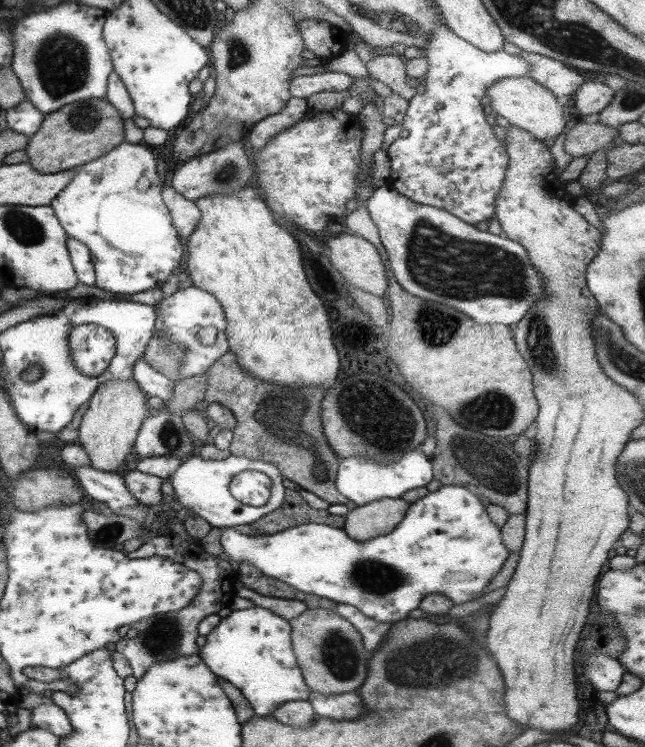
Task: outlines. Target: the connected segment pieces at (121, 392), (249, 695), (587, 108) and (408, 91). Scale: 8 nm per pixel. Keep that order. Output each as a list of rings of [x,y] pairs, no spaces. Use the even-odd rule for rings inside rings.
[[[132,379],[106,380],[97,386],[95,392],[88,399],[86,411],[82,414],[78,428],[77,444],[86,452],[90,460],[90,466],[103,472],[113,473],[125,457],[130,454],[134,446],[139,427],[143,419],[148,416],[146,407],[146,395],[139,388],[139,385]]]
[[[253,605],[250,608],[231,611],[227,616],[221,617],[217,626],[205,636],[205,644],[198,650],[198,655],[215,677],[226,680],[241,693],[254,715],[259,718],[271,717],[279,704],[307,700],[309,696],[309,688],[304,683],[291,648],[289,623],[265,608]]]
[[[587,81],[579,85],[573,98],[573,106],[579,114],[594,117],[610,103],[614,90],[604,83]]]
[[[382,51],[374,53],[373,58],[365,63],[368,76],[391,89],[393,94],[409,100],[415,89],[405,84],[405,65],[402,56],[393,51]]]

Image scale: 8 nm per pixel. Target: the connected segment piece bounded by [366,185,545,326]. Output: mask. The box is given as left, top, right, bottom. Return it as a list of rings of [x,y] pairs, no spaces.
[[[386,186],[378,187],[374,189],[369,200],[366,200],[366,207],[369,213],[369,217],[375,226],[379,240],[381,241],[382,247],[386,252],[386,256],[389,260],[388,267],[392,274],[392,279],[405,290],[411,296],[417,296],[423,300],[435,301],[447,306],[451,306],[455,310],[462,312],[465,316],[468,316],[473,322],[477,324],[503,324],[509,326],[509,324],[517,324],[523,317],[524,314],[531,308],[538,300],[542,300],[545,297],[543,292],[543,282],[541,282],[542,276],[537,274],[534,266],[529,263],[527,258],[527,251],[525,251],[521,244],[508,240],[501,234],[495,236],[495,234],[489,234],[485,232],[479,232],[475,230],[473,226],[461,222],[455,216],[441,210],[440,208],[433,208],[432,206],[425,206],[424,204],[417,204],[412,200],[409,200],[406,196],[395,192],[393,189],[389,189]]]

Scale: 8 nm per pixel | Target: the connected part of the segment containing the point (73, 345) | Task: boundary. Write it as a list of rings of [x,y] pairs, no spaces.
[[[81,324],[68,336],[71,362],[84,374],[97,376],[115,356],[114,336],[101,325]]]

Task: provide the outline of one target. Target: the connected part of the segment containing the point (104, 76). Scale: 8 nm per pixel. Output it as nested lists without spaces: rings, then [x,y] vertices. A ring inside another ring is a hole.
[[[61,2],[51,10],[17,18],[10,24],[12,57],[10,69],[15,73],[29,101],[44,115],[64,104],[104,96],[112,62],[102,39],[107,11]]]

